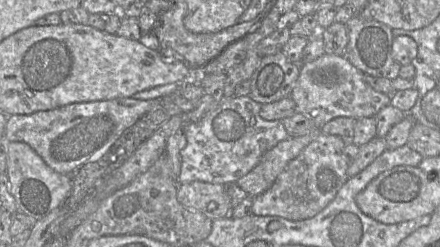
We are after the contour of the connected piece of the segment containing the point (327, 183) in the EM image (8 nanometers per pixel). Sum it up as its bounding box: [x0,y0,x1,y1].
[252,134,349,221]

